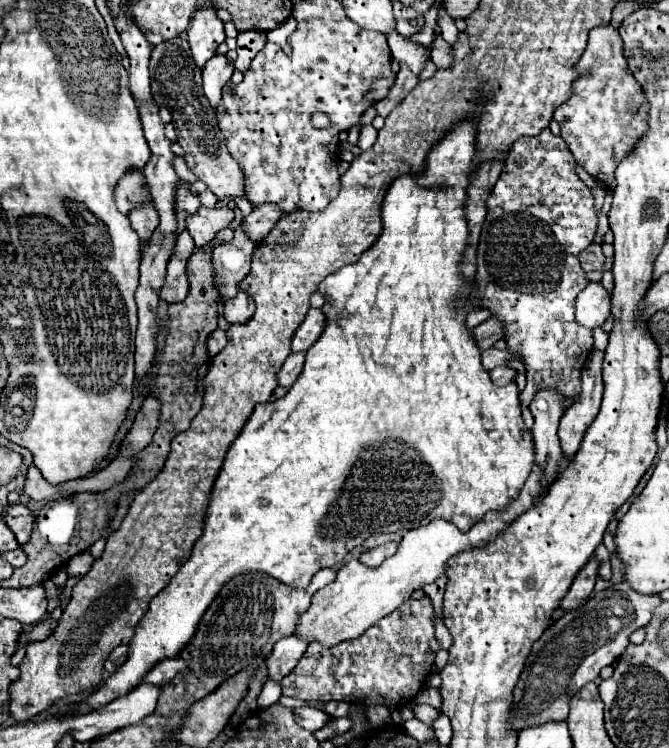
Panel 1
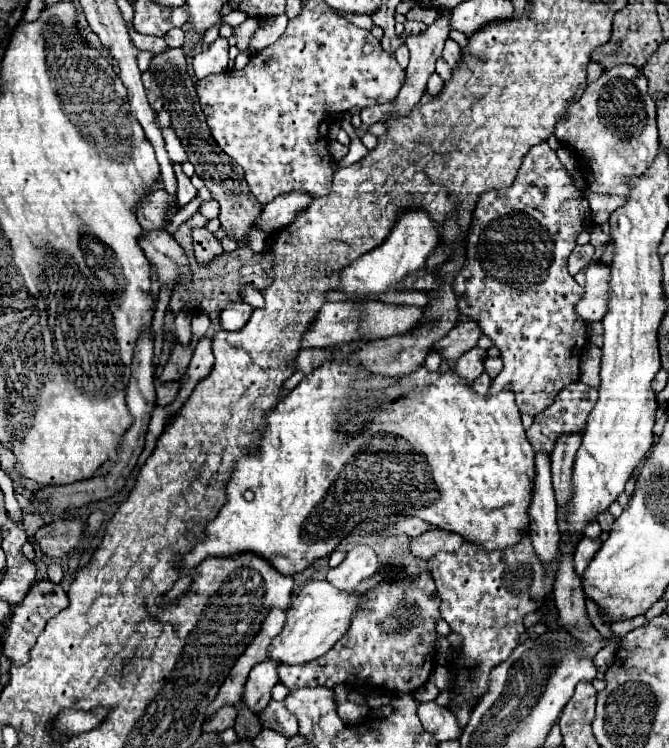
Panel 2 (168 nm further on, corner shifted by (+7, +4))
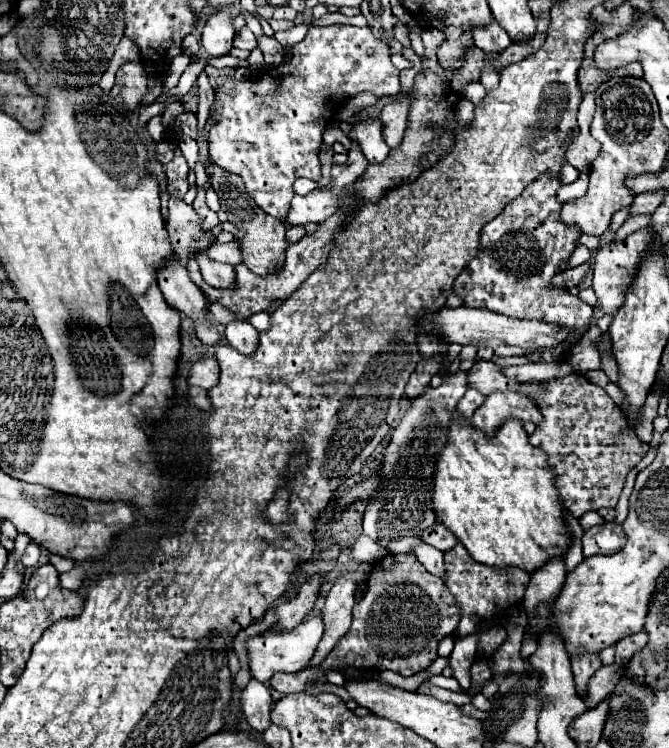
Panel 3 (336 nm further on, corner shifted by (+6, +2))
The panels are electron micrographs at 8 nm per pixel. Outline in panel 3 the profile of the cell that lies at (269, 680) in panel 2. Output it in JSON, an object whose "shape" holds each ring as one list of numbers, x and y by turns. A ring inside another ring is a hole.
{"shape":[[252,678,250,684,240,694,240,708,250,728,256,732,264,732,270,726,270,710,272,710,270,688]]}

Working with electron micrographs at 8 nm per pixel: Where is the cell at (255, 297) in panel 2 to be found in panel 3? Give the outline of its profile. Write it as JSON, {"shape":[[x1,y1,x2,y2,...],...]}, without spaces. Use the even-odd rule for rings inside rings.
{"shape":[[258,312,258,314,250,316,248,322,250,322,258,332,266,332,266,330,270,328,270,316,268,316,266,312]]}

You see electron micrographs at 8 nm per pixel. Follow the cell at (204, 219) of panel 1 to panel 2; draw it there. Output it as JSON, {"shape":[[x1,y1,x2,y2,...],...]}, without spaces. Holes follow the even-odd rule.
{"shape":[[207,226,203,228,193,228,191,232,193,238,193,250,195,250,195,258,199,264,209,262,213,256,221,254,221,242,215,238,215,234,211,230,207,230]]}

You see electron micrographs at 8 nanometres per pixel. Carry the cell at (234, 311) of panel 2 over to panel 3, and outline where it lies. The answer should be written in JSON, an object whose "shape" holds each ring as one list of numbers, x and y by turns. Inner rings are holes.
{"shape":[[230,322,224,334,228,344,234,346,240,354,254,354,254,350,258,348,258,332,250,322]]}

